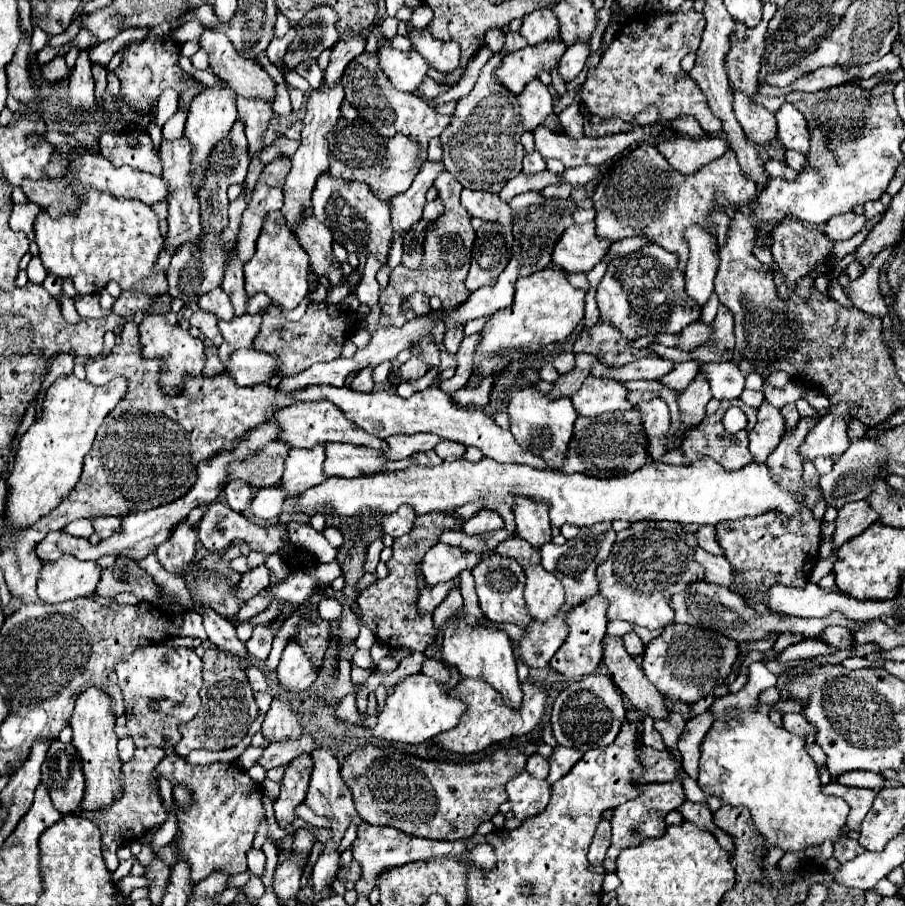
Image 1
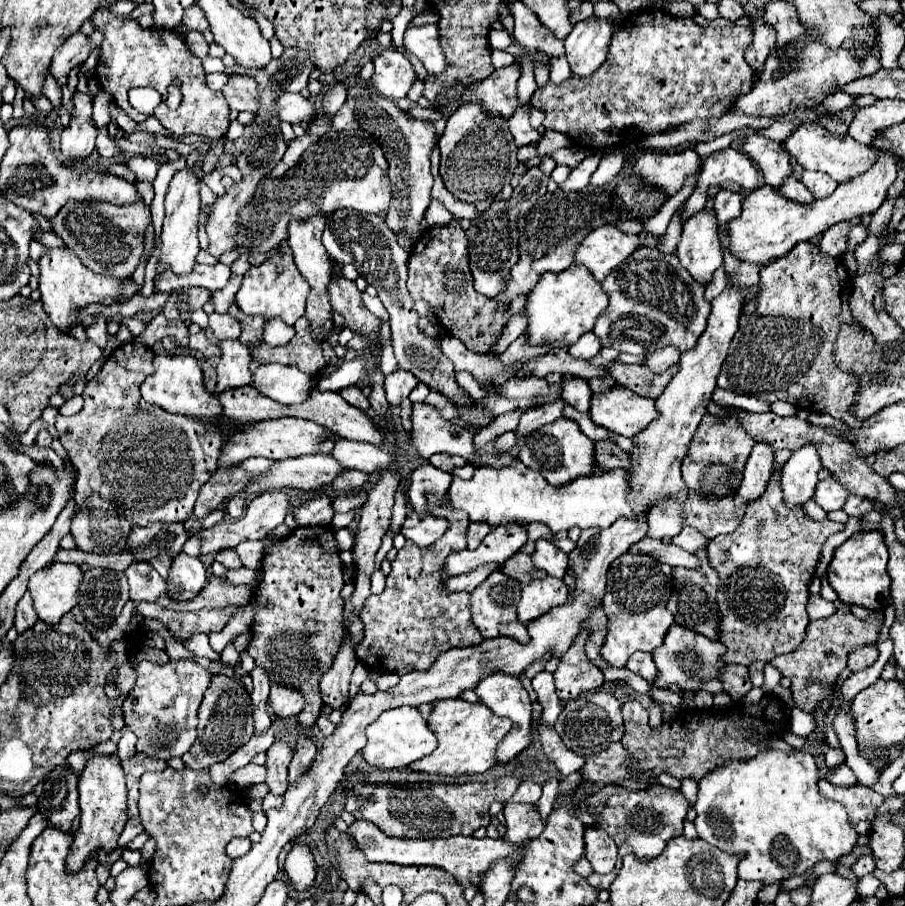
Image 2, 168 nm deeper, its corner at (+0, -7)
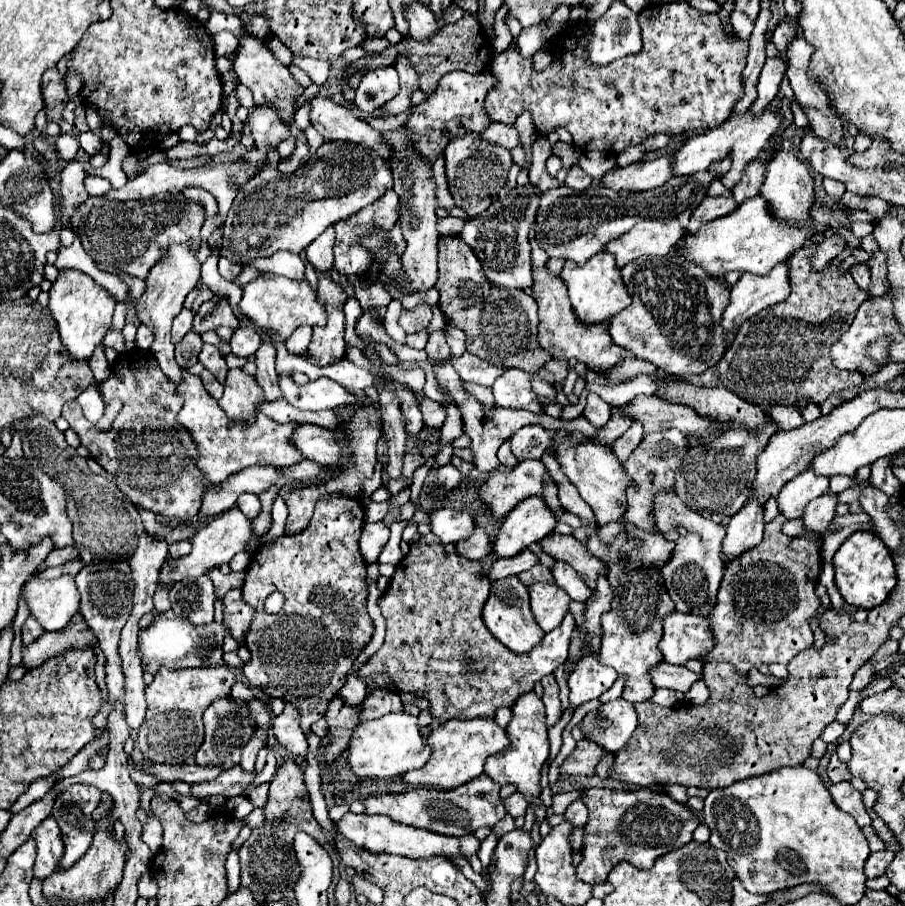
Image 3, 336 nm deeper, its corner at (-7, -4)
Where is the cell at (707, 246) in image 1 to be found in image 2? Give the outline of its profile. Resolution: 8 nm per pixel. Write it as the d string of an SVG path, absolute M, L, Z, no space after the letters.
M714 209L700 211L686 219L682 227L682 239L676 249L680 263L702 285L708 285L714 271L724 263L716 221Z

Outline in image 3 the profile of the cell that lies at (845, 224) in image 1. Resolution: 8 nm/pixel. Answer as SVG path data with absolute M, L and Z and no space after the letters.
M839 234L825 236L815 250L815 270L823 270L835 256L839 256L845 250L845 240Z

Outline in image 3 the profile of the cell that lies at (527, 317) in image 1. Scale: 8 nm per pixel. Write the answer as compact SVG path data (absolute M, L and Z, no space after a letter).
M599 252L593 258L589 258L589 262L585 262L585 266L573 266L573 262L565 262L565 266L561 270L561 280L567 286L569 300L571 300L577 320L585 326L607 322L613 314L623 310L631 302L629 294L621 282L621 272L617 270L617 266L613 262L613 256L605 254L605 252Z

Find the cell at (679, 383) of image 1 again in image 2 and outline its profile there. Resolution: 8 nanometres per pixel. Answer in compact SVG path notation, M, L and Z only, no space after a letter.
M620 385L606 393L592 395L590 419L616 435L634 437L646 429L646 423L658 419L658 415L660 413L652 399L640 397Z

